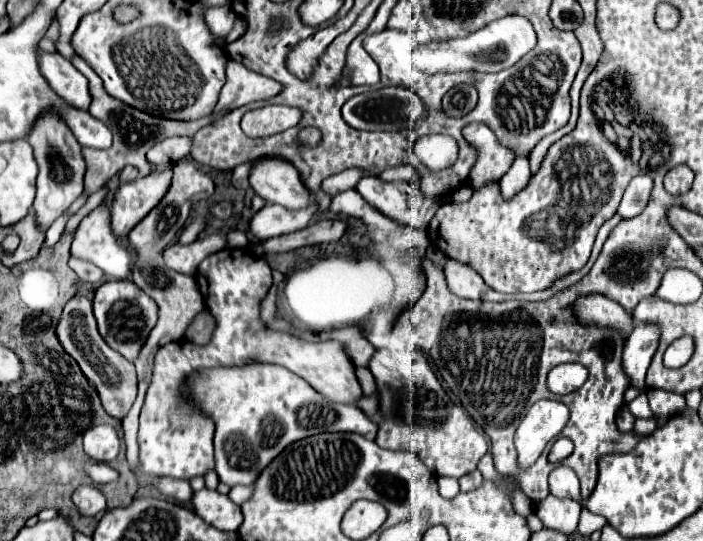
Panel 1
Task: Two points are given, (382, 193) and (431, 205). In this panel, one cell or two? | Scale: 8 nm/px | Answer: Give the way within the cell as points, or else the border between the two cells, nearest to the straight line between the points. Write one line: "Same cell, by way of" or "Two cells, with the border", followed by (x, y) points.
Same cell, by way of (384, 204), (411, 216), (421, 217), (427, 204)

